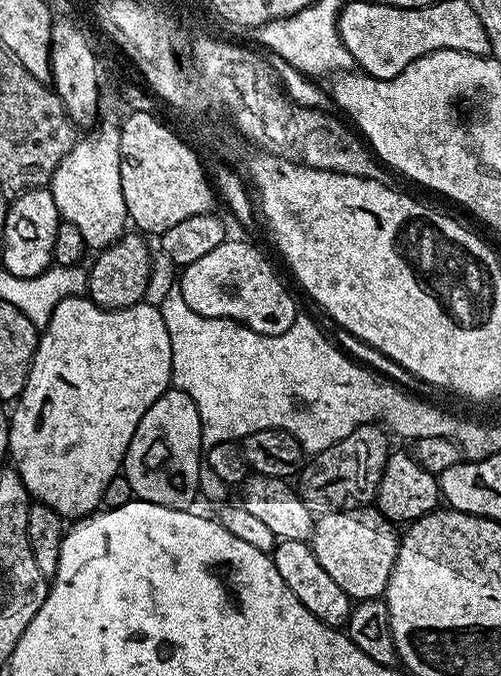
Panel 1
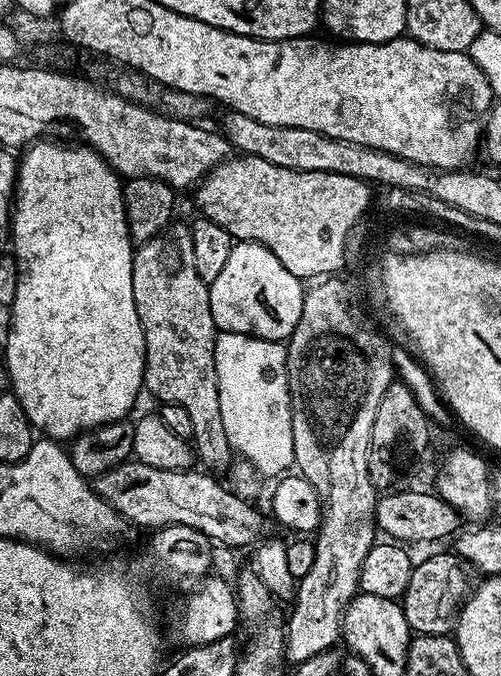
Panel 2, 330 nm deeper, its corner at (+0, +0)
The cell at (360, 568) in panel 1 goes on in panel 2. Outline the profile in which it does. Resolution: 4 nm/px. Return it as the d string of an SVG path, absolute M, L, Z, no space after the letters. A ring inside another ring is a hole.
M455 551L436 552L417 563L410 574L410 586L406 586L402 603L406 622L413 633L421 636L447 636L460 619L460 610L470 595L468 572L463 560Z

